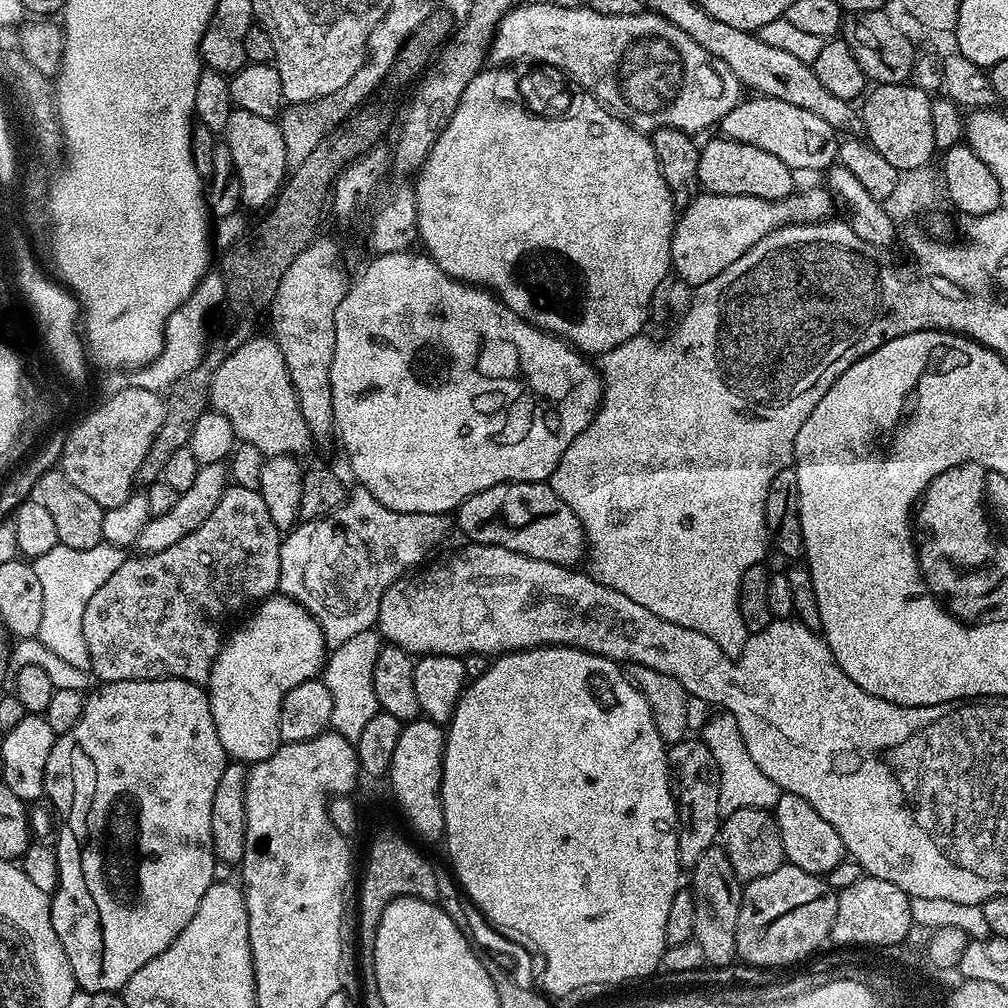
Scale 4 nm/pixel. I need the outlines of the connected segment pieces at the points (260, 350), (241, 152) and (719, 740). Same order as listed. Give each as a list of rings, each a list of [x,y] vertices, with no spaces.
[[[253,335],[217,366],[208,399],[211,411],[220,412],[234,426],[237,441],[258,446],[266,458],[299,457],[313,443],[286,370],[286,358],[271,335]]]
[[[233,107],[229,121],[222,131],[222,140],[228,145],[234,158],[236,173],[240,178],[240,199],[243,207],[267,209],[280,195],[280,189],[290,172],[286,142],[282,142],[279,123],[275,119],[267,120],[258,114],[250,114],[250,110]]]
[[[724,710],[721,716],[712,716],[704,724],[702,739],[714,754],[714,762],[720,775],[720,797],[718,806],[721,817],[734,814],[734,810],[743,808],[775,809],[781,790],[774,781],[766,778],[758,766],[754,766],[754,758],[750,758],[750,750],[746,750],[746,742],[742,742],[742,730],[738,730],[738,722],[732,713]]]

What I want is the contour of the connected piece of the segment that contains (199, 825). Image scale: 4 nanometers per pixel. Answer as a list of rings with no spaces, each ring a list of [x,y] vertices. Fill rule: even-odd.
[[[109,680],[96,687],[100,688],[93,687],[87,693],[82,718],[78,718],[73,728],[57,735],[56,745],[50,750],[50,762],[46,762],[44,796],[57,813],[64,812],[64,828],[68,831],[61,836],[59,833],[54,840],[58,886],[50,899],[54,934],[58,934],[62,950],[66,950],[66,958],[70,958],[70,970],[76,979],[77,989],[119,993],[126,982],[134,978],[137,970],[142,970],[150,958],[162,954],[162,950],[166,950],[166,946],[170,946],[170,942],[174,942],[174,938],[186,930],[190,918],[198,914],[198,902],[202,902],[202,894],[206,894],[206,890],[210,890],[217,879],[218,861],[212,853],[210,809],[214,803],[214,790],[218,790],[218,782],[222,778],[226,753],[218,738],[207,691],[201,685],[188,680]]]

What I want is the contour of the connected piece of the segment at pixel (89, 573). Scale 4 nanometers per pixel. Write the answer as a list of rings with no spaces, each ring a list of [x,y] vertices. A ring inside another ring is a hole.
[[[101,542],[90,550],[70,550],[70,546],[57,544],[50,554],[44,554],[34,561],[38,582],[42,582],[42,626],[38,639],[46,650],[62,658],[77,670],[91,669],[90,650],[82,634],[82,614],[86,614],[86,602],[98,594],[98,586],[118,570],[126,559],[123,548]]]

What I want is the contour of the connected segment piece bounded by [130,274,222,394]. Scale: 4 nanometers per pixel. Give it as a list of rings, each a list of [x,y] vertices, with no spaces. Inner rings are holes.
[[[205,275],[200,285],[192,291],[192,297],[182,302],[182,306],[178,306],[174,314],[170,314],[170,318],[164,323],[164,345],[158,358],[151,364],[131,373],[131,387],[167,394],[174,386],[174,382],[182,378],[182,374],[190,374],[190,370],[194,370],[194,366],[198,366],[205,359],[206,345],[209,340],[208,324],[204,321],[204,315],[215,306],[216,299],[221,299],[222,296],[221,277],[212,275]]]

